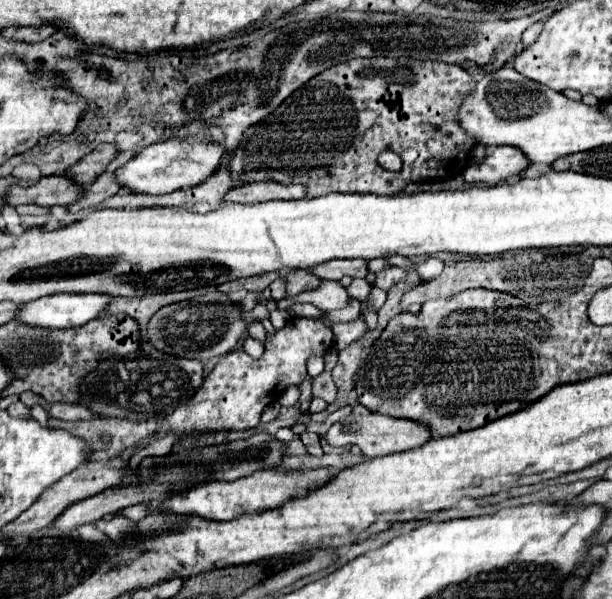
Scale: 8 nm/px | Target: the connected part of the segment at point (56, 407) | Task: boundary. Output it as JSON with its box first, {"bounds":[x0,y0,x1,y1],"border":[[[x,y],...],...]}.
{"bounds":[50,403,102,421],"border":[[[54,403],[50,415],[54,415],[56,419],[62,419],[62,421],[76,421],[76,419],[88,419],[88,421],[92,421],[92,419],[100,419],[102,417],[98,413],[92,413],[86,407],[64,405],[64,403]]]}

